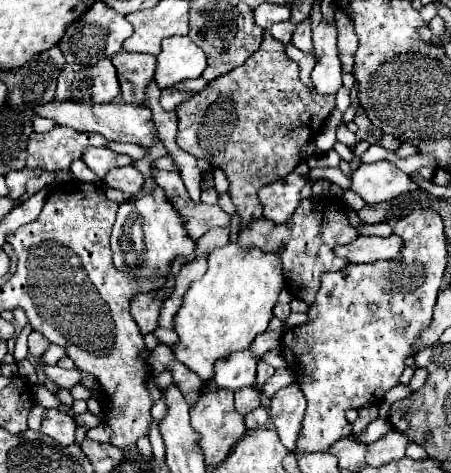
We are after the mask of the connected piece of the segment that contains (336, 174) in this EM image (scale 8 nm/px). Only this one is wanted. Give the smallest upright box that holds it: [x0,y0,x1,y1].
[309,168,351,190]

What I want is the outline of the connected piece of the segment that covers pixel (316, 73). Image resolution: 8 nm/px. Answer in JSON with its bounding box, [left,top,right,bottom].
[312,22,342,94]

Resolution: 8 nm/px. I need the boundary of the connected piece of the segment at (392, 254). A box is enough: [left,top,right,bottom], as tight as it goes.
[334,234,402,264]

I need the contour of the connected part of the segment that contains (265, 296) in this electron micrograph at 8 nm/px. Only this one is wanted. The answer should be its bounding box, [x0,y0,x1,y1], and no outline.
[170,242,284,382]

